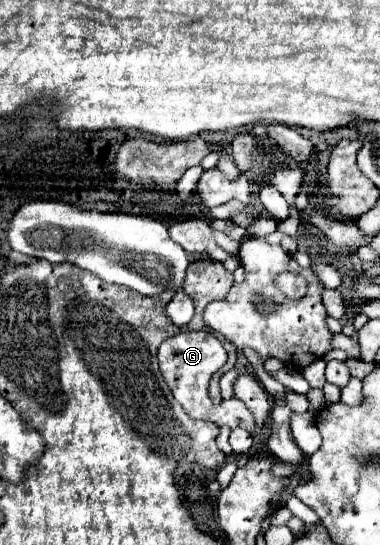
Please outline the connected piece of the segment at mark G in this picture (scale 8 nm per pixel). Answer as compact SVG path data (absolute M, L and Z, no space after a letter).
M184 330L168 340L164 340L158 348L158 362L160 362L160 370L162 370L162 376L168 384L168 388L172 390L176 402L182 404L184 412L194 418L194 420L204 420L204 422L214 422L218 428L222 426L228 426L230 430L232 428L244 428L246 432L250 432L250 436L254 438L254 444L258 448L264 448L266 446L266 428L264 426L256 426L254 422L254 416L252 412L244 406L244 402L236 400L235 397L226 400L226 402L220 402L220 404L212 404L212 400L208 398L208 382L212 378L212 374L216 370L220 370L220 366L226 362L226 350L222 348L222 344L218 342L216 336L212 336L210 332L204 332L204 330L198 330L198 332L192 332L192 330Z

